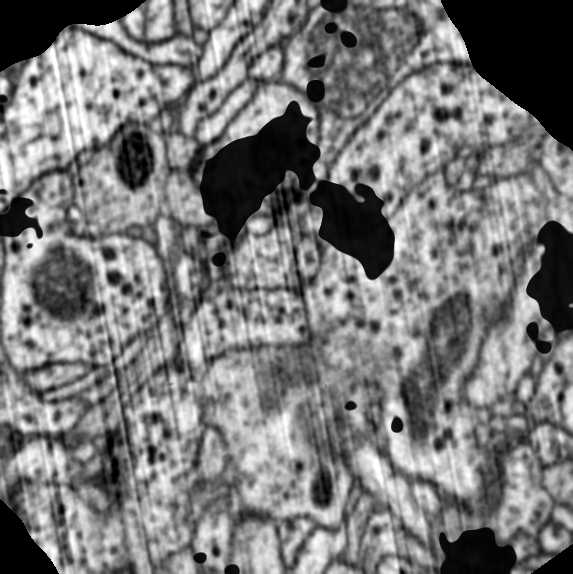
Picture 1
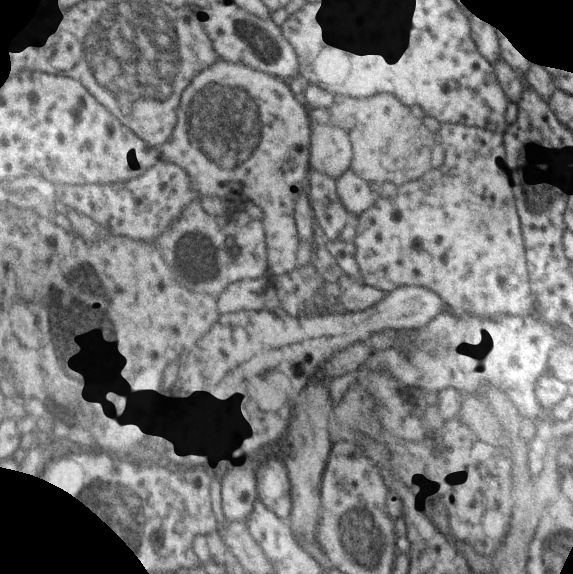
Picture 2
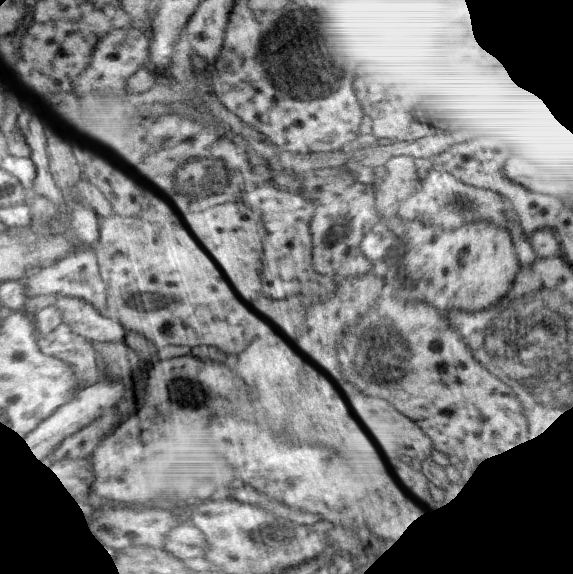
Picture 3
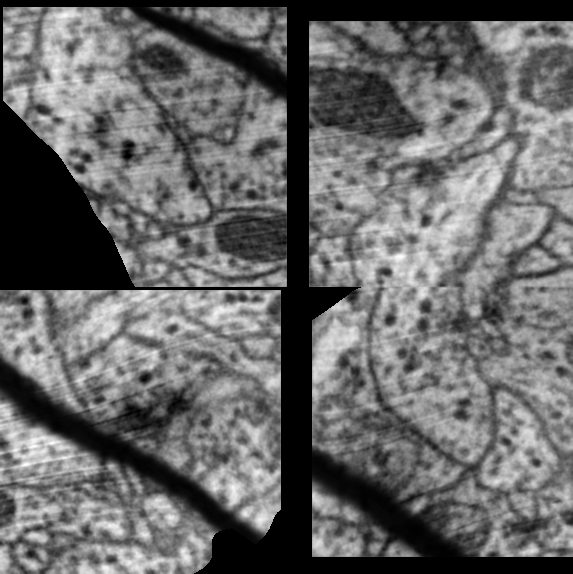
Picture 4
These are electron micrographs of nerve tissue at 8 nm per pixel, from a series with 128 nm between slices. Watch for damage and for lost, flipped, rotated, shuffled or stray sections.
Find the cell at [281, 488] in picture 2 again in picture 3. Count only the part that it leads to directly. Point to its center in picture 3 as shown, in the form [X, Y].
[77, 275]

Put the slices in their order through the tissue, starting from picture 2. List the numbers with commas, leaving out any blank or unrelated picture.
2, 4, 1, 3

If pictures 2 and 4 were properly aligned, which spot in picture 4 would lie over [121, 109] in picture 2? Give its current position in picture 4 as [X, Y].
[415, 434]

